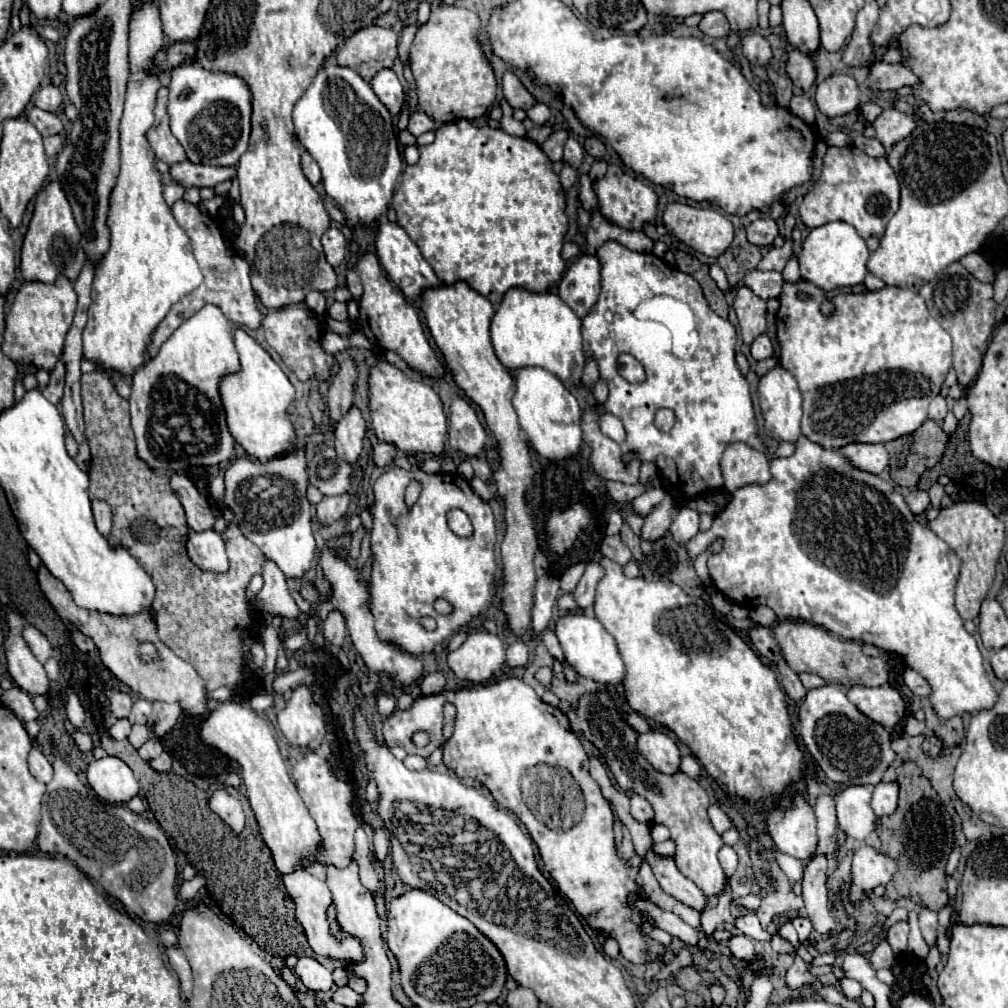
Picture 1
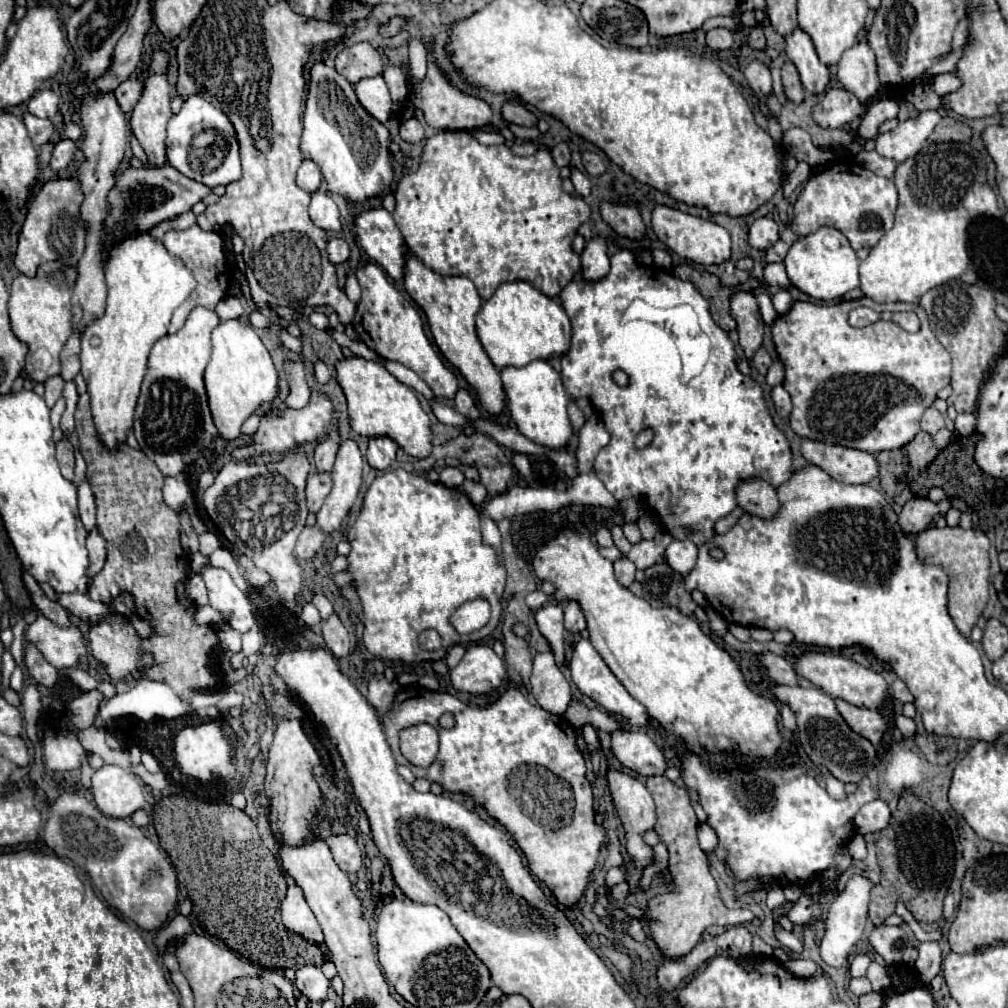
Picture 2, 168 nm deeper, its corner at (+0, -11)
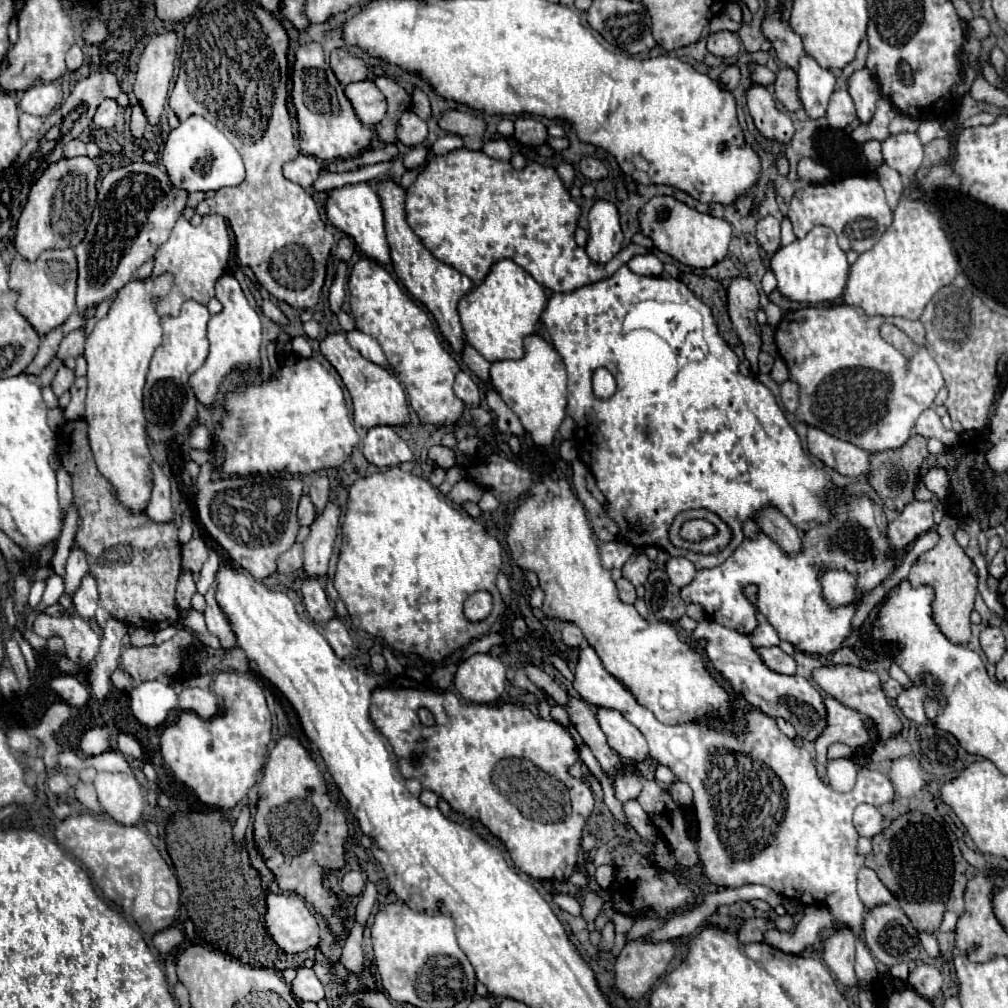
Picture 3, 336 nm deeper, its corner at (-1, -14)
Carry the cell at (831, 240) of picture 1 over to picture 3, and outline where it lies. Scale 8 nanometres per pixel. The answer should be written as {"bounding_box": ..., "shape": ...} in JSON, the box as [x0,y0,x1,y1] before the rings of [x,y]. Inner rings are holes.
{"bounding_box":[770,227,850,303],"shape":[[[814,227],[804,239],[796,239],[794,243],[780,247],[770,261],[770,267],[778,279],[778,289],[784,297],[808,303],[834,301],[842,297],[850,271],[846,253],[840,249],[834,231],[828,227]]]}

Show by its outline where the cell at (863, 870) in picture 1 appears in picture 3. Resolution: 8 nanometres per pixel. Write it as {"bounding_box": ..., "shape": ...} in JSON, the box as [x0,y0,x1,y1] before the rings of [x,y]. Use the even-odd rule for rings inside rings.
{"bounding_box":[824,927,858,987],"shape":[[[832,927],[832,933],[824,939],[824,963],[830,971],[848,987],[858,983],[854,975],[854,947],[856,935],[848,927]]]}

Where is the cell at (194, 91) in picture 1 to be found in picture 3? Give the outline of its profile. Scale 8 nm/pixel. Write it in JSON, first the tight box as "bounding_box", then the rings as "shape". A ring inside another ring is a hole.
{"bounding_box":[162,115,244,193],"shape":[[[192,115],[168,133],[162,149],[162,163],[170,175],[170,181],[188,193],[194,191],[216,191],[220,187],[240,185],[244,181],[244,163],[226,139],[226,135],[200,115]]]}

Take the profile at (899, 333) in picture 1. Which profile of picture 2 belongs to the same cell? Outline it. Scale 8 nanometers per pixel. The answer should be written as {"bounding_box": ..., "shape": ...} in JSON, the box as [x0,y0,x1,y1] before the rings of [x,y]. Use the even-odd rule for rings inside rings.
{"bounding_box":[773,296,951,454],"shape":[[[863,296],[831,306],[795,302],[789,312],[777,316],[773,342],[785,366],[783,386],[793,398],[789,424],[795,434],[827,444],[849,446],[871,454],[897,450],[915,438],[921,430],[919,420],[925,408],[949,384],[951,358],[931,332],[929,318],[921,306],[903,302],[887,304],[891,312],[911,310],[919,316],[921,330],[915,334],[891,320],[853,328],[847,322],[853,306],[879,310],[879,304]]]}

